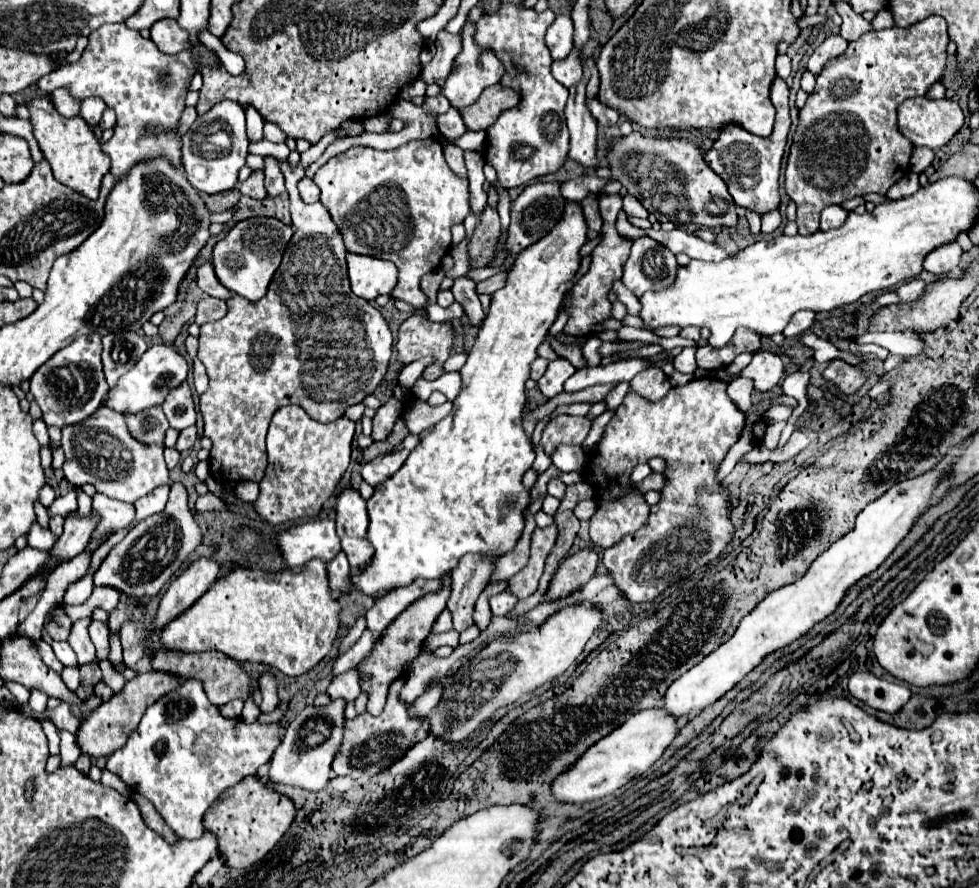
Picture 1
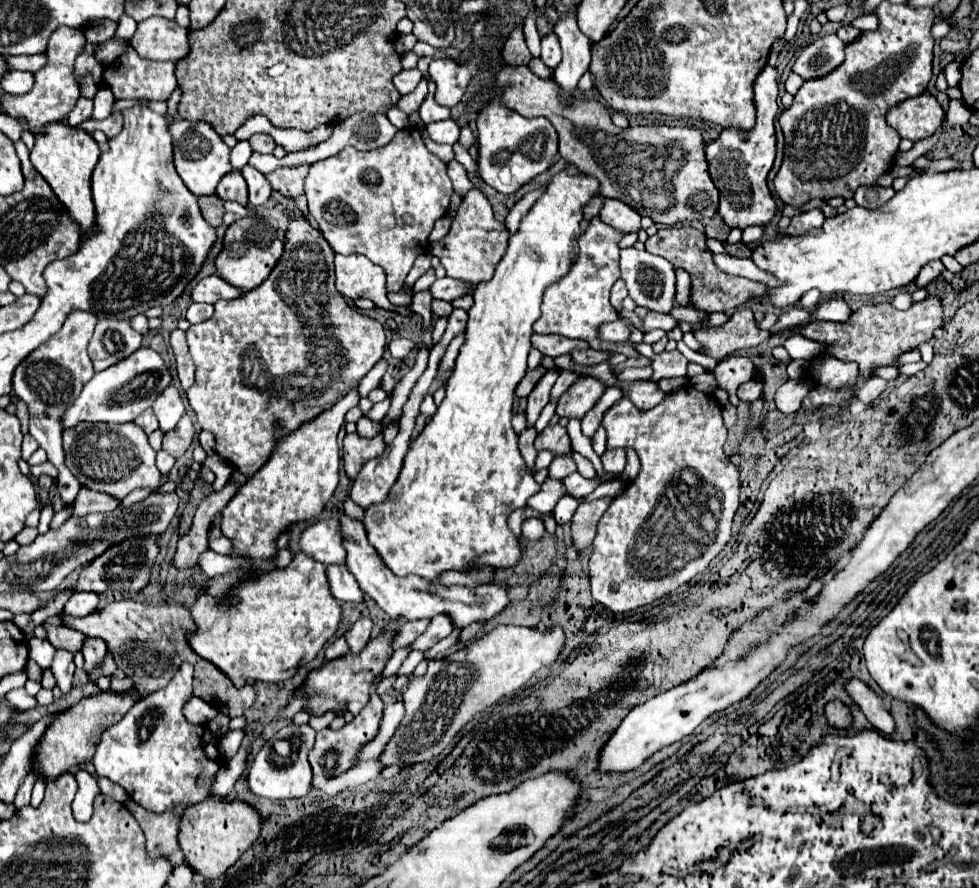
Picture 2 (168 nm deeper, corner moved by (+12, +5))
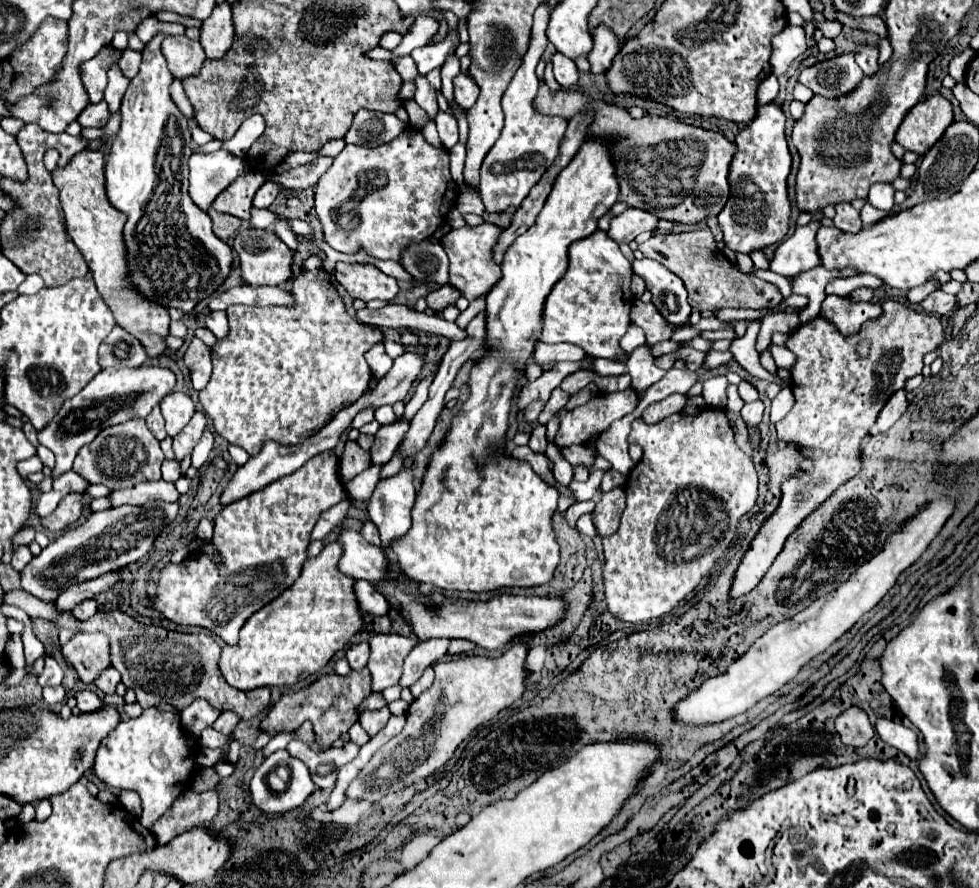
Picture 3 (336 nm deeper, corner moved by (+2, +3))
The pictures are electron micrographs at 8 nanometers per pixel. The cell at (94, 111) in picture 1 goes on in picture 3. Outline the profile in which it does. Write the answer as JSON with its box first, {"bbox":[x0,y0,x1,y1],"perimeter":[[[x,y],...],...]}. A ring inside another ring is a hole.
{"bbox":[79,101,109,127],"perimeter":[[[101,101],[97,105],[87,105],[81,113],[79,113],[79,123],[81,127],[105,127],[109,121],[109,109],[107,103]]]}

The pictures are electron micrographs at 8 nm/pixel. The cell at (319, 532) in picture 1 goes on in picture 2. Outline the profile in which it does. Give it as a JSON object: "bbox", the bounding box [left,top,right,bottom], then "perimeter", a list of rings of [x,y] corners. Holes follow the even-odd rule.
{"bbox":[299,519,345,565],"perimeter":[[[323,519],[323,521],[317,521],[317,523],[309,525],[307,529],[303,529],[301,537],[299,537],[299,549],[323,565],[343,563],[345,549],[341,545],[339,521]]]}

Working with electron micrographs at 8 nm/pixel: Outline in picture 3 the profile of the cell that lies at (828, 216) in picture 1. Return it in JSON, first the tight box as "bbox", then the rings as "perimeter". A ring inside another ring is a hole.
{"bbox":[769,221,821,277],"perimeter":[[[813,221],[805,227],[797,227],[795,233],[777,247],[769,269],[783,277],[795,277],[819,265],[821,259],[815,241],[817,229],[819,229],[819,221]]]}

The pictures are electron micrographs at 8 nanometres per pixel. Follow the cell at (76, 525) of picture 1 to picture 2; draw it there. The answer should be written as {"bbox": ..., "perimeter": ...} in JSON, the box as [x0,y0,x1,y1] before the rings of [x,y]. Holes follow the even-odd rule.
{"bbox":[67,487,119,517],"perimeter":[[[81,487],[75,501],[69,503],[67,507],[71,509],[71,517],[85,517],[91,513],[109,513],[113,509],[117,509],[119,501],[105,495],[105,493],[97,493],[91,489]]]}

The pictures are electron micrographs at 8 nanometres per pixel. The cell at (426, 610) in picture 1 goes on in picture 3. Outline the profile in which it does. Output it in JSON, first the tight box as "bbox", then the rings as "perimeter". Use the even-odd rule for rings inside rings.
{"bbox":[259,669,371,751],"perimeter":[[[363,669],[359,673],[351,671],[347,677],[331,673],[331,675],[317,679],[313,685],[309,685],[305,689],[281,695],[281,699],[269,709],[267,717],[261,721],[259,729],[269,735],[293,733],[303,725],[303,721],[311,721],[313,733],[315,733],[315,743],[321,747],[321,751],[325,751],[325,749],[331,749],[333,741],[339,739],[343,733],[347,733],[349,727],[357,721],[357,707],[367,695],[371,695],[369,669]]]}

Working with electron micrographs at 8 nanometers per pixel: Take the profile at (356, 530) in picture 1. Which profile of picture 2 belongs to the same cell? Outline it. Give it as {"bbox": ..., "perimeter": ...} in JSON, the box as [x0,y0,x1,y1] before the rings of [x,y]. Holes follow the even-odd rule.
{"bbox":[339,513,507,627],"perimeter":[[[345,513],[339,517],[339,527],[341,527],[341,539],[343,539],[343,549],[347,551],[347,569],[353,573],[357,579],[361,591],[369,595],[371,599],[377,601],[377,605],[393,619],[405,617],[405,619],[433,619],[439,613],[449,613],[453,619],[453,625],[457,627],[467,627],[475,621],[489,621],[495,617],[507,603],[507,591],[495,583],[479,585],[479,587],[439,587],[435,583],[429,583],[417,575],[407,575],[407,577],[397,577],[393,575],[381,557],[377,557],[377,551],[369,545],[363,523],[359,519],[353,519]]]}

